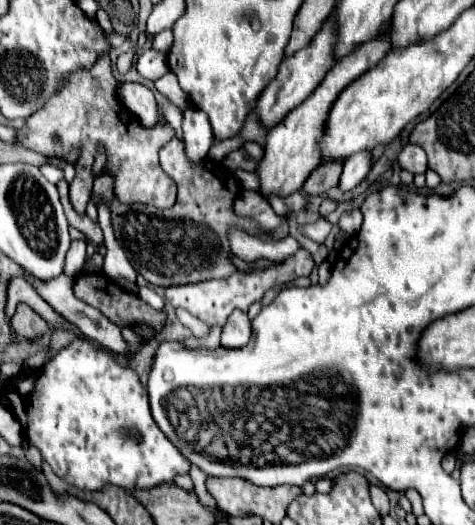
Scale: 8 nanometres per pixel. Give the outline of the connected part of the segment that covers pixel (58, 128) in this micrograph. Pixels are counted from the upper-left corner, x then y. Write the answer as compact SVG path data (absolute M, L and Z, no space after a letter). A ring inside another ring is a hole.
M109 53L101 55L97 63L89 69L73 71L69 79L65 79L65 87L53 95L45 107L35 111L25 125L17 131L17 143L25 149L47 153L47 155L63 155L73 145L81 145L81 169L75 169L77 175L69 185L71 203L77 213L85 213L89 193L91 193L91 165L95 159L95 145L103 143L107 147L107 171L115 175L115 195L121 203L145 203L161 209L173 207L177 187L173 179L159 165L159 149L171 141L173 129L163 123L153 129L141 127L137 117L121 105L115 95L117 79L111 73Z

